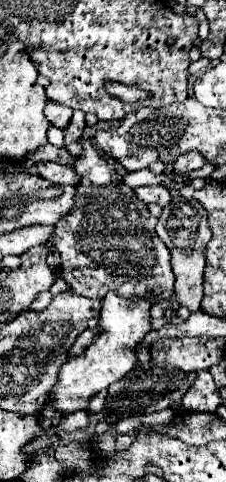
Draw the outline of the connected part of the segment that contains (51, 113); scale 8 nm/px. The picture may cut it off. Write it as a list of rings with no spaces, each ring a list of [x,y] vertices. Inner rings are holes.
[[[48,101],[44,113],[46,113],[46,119],[52,125],[60,127],[60,129],[64,129],[68,125],[70,117],[72,117],[72,109],[66,107],[66,105],[62,105],[62,103],[58,103],[58,101]]]

